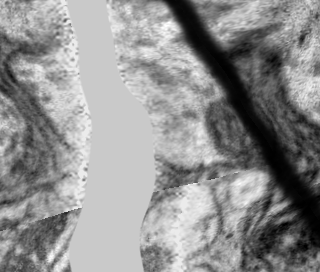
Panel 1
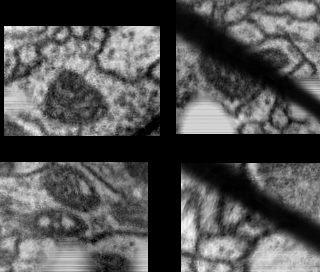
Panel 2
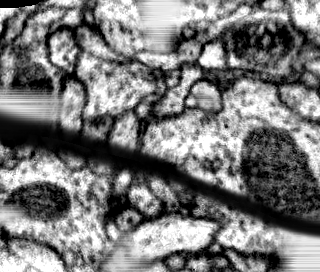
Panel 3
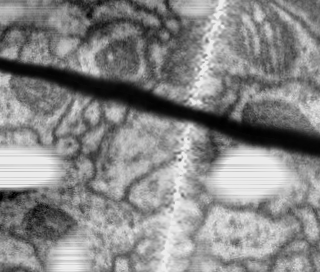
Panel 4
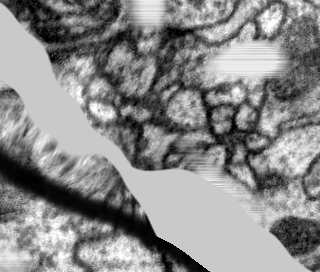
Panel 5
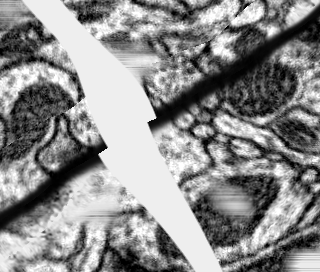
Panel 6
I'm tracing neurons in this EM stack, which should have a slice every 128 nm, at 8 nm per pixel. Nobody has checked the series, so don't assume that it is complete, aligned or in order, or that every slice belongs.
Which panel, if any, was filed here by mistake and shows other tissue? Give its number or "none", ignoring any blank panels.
1

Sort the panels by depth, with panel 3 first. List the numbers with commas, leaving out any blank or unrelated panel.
3, 5, 4, 2, 6

